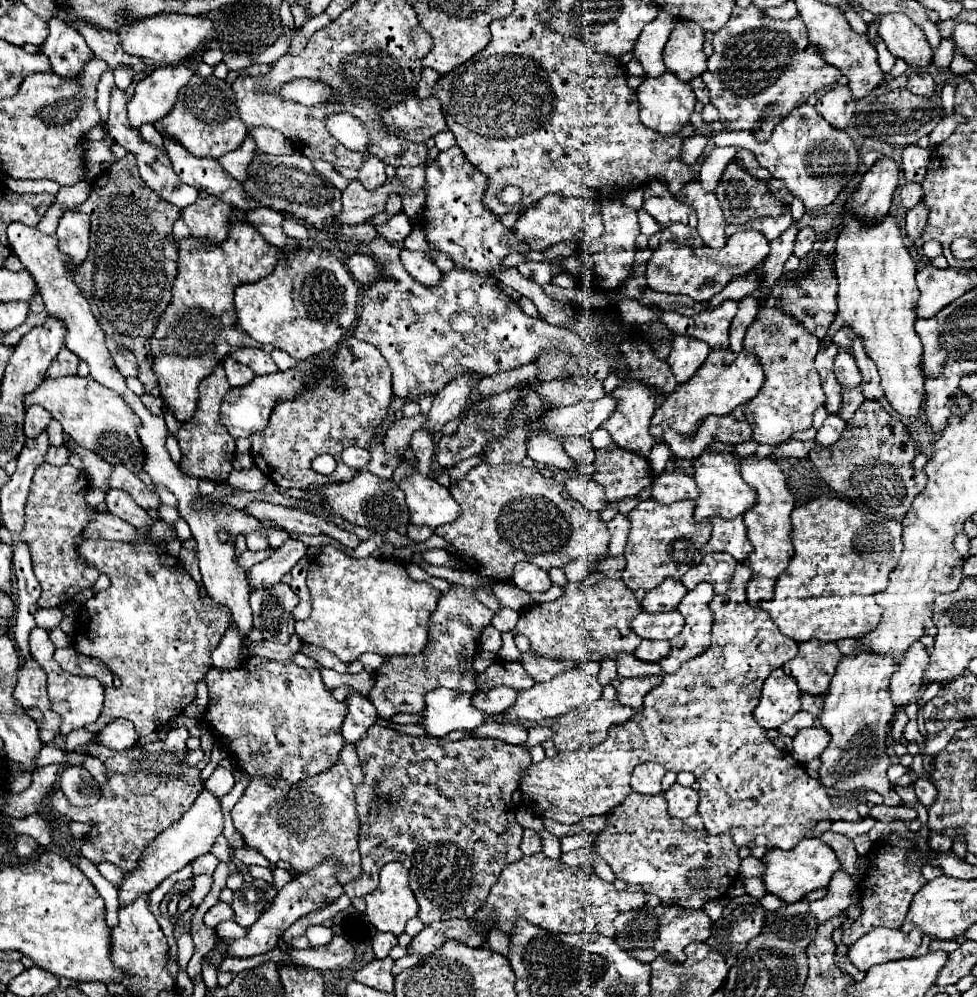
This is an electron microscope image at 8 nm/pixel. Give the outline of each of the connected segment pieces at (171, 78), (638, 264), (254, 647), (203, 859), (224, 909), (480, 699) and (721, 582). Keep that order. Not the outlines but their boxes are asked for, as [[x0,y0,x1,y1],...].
[[127,65,193,127],[633,249,653,275],[245,633,301,661],[193,853,219,875],[203,903,233,929],[471,687,517,715],[681,553,737,593]]

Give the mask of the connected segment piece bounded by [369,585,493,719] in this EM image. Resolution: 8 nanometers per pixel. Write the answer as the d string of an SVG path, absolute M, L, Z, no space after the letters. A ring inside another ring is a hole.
M453 585L441 595L435 613L429 619L429 641L419 655L389 657L377 671L375 685L369 691L369 701L375 705L377 715L389 719L395 713L421 713L425 707L423 695L435 687L449 687L455 691L475 693L473 659L479 653L477 635L491 623L493 611L477 601L471 587Z

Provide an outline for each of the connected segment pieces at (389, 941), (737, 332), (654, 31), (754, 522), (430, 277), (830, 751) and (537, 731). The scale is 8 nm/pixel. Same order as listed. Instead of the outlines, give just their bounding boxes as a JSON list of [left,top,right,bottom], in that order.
[[373,933,397,959],[723,295,759,365],[633,11,675,77],[739,457,795,603],[401,249,441,285],[817,651,901,807],[525,726,553,749]]

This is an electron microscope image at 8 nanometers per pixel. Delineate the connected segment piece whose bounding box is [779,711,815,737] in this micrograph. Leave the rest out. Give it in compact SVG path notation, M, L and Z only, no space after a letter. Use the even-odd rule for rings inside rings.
M799 711L797 715L793 715L793 717L791 717L791 721L789 721L789 723L781 725L779 733L781 733L781 735L795 737L795 733L797 733L799 729L813 727L813 725L815 725L815 719L813 719L813 715L811 715L811 713L807 713L807 711Z

